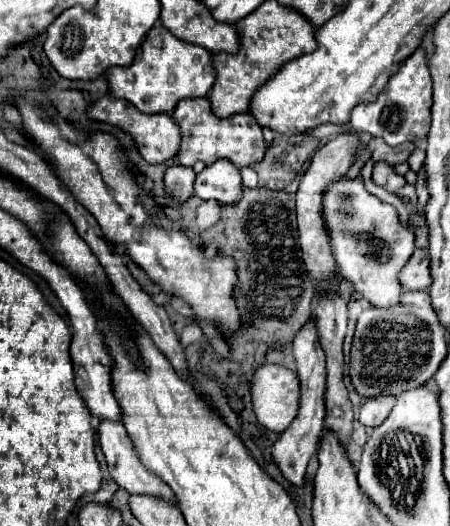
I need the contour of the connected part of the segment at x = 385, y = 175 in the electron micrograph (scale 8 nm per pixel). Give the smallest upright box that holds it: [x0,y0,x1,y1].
[372,161,404,193]

